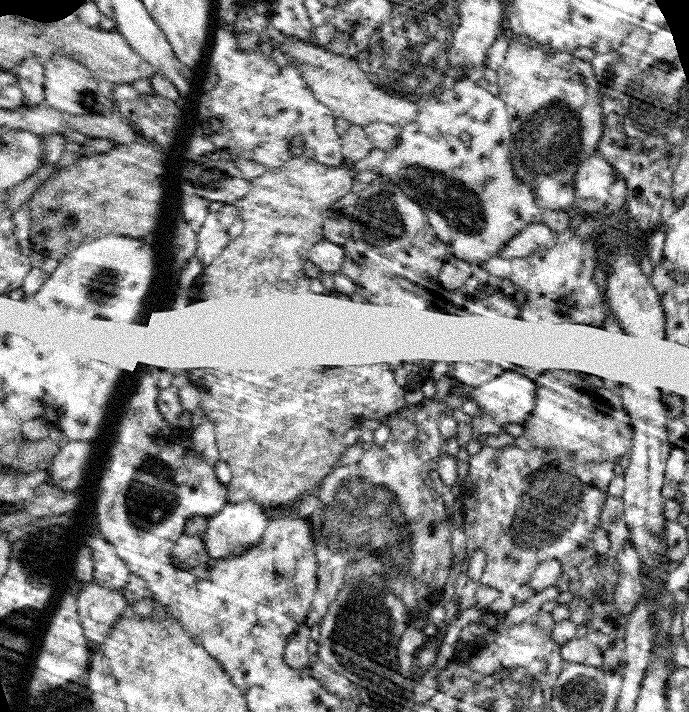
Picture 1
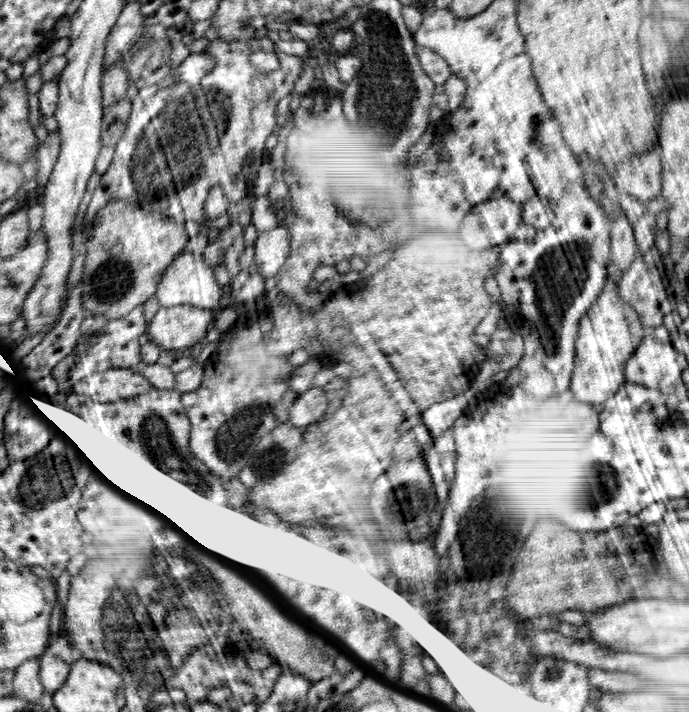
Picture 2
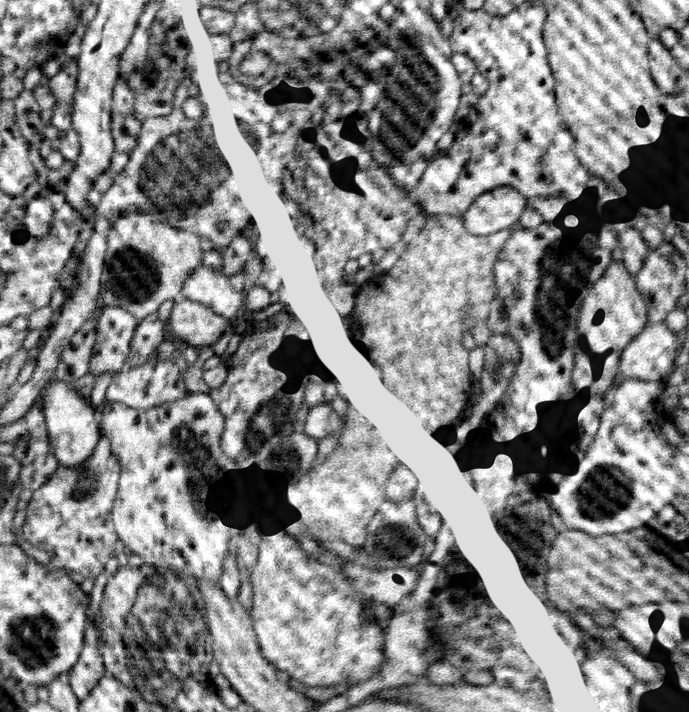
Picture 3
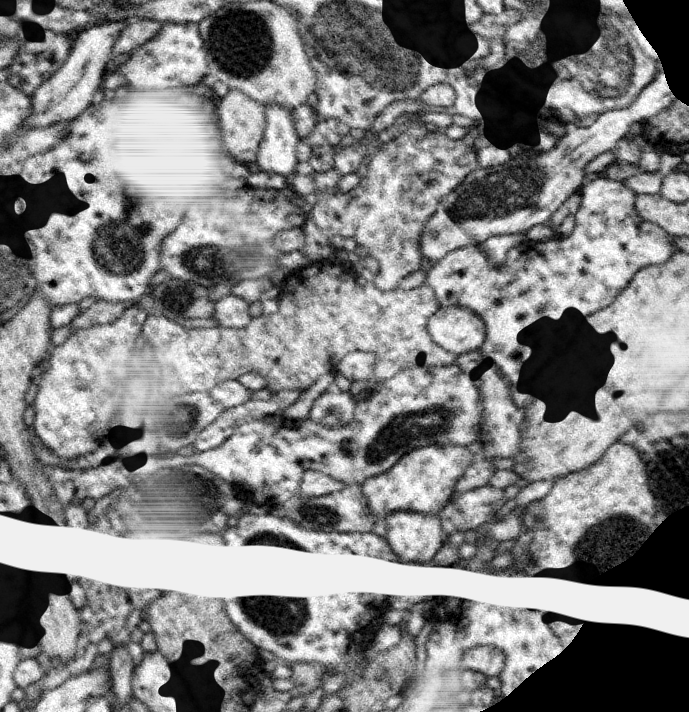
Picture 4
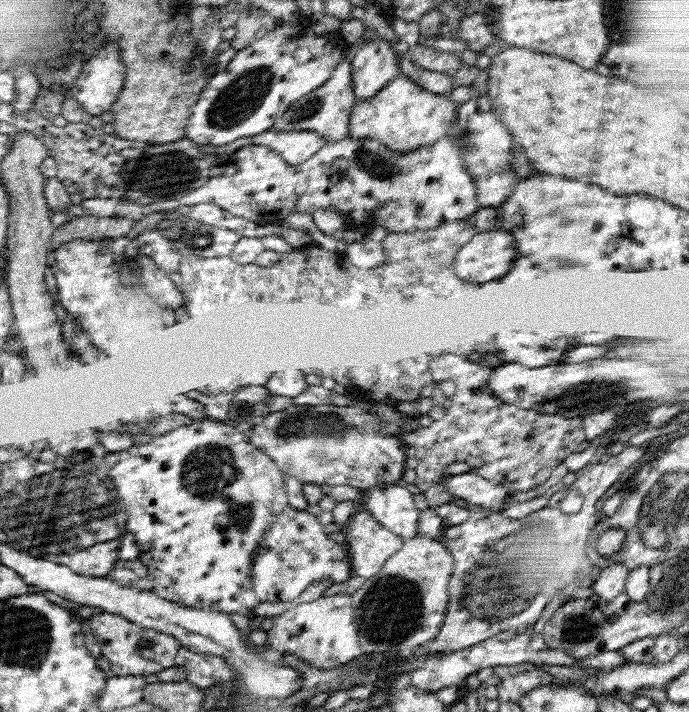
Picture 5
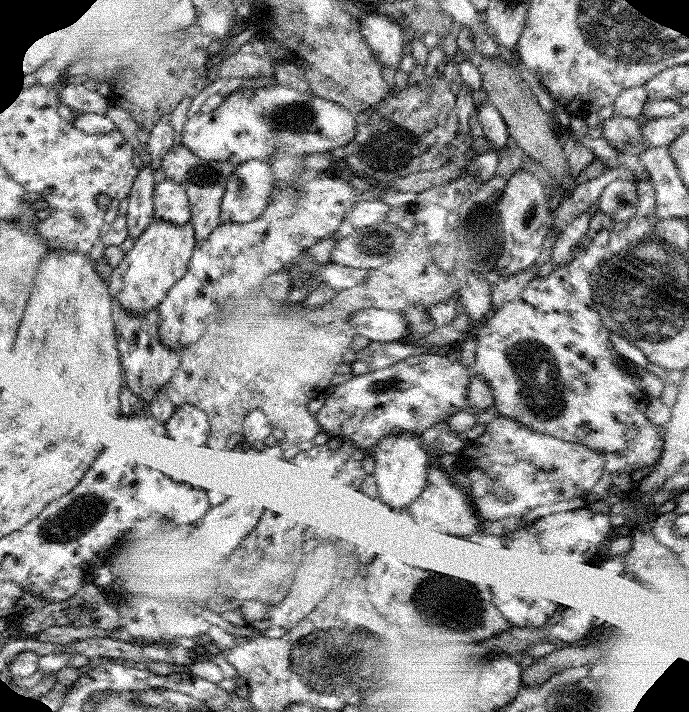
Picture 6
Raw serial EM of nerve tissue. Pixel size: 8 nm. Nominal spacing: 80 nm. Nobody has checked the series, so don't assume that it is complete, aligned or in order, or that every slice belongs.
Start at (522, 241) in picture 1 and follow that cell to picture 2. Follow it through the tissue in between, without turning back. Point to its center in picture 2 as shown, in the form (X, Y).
(115, 385)

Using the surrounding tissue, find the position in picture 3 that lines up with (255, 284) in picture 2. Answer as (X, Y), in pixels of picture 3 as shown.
(263, 295)

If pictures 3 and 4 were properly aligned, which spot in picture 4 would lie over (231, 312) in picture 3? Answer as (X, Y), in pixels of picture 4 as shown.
(272, 162)

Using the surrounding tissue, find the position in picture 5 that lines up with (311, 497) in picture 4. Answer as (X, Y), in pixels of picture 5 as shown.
(293, 136)

